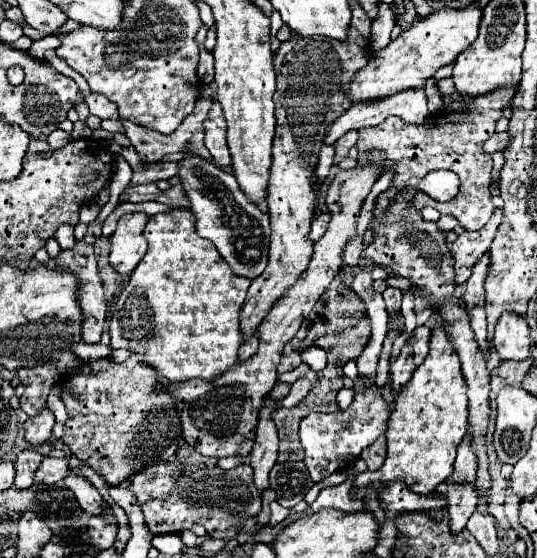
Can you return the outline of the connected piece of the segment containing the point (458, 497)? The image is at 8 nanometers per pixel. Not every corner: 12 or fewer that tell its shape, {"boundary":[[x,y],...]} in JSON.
{"boundary":[[447,489],[449,529],[459,533],[477,509],[477,493]]}

